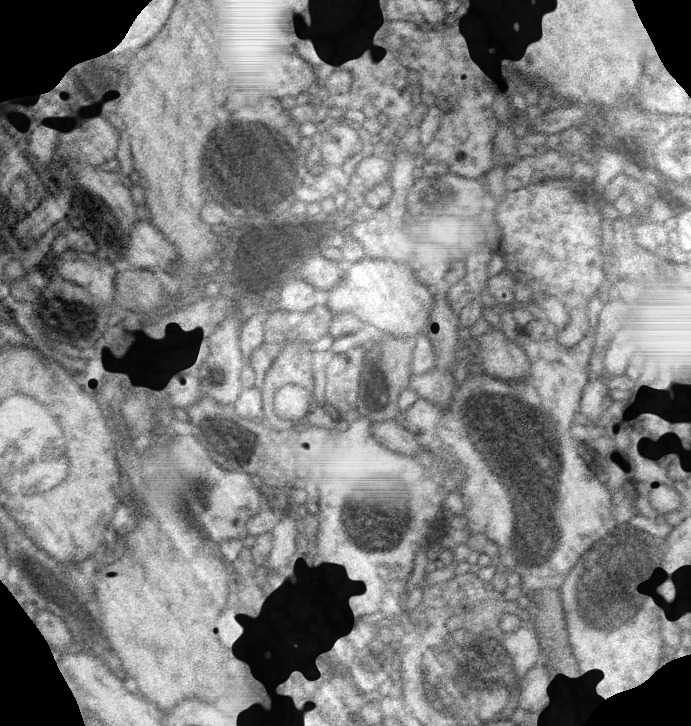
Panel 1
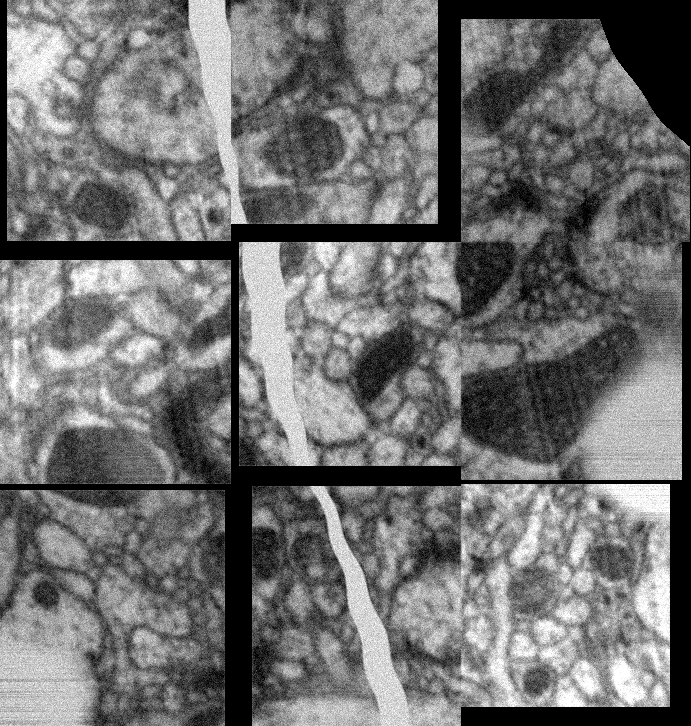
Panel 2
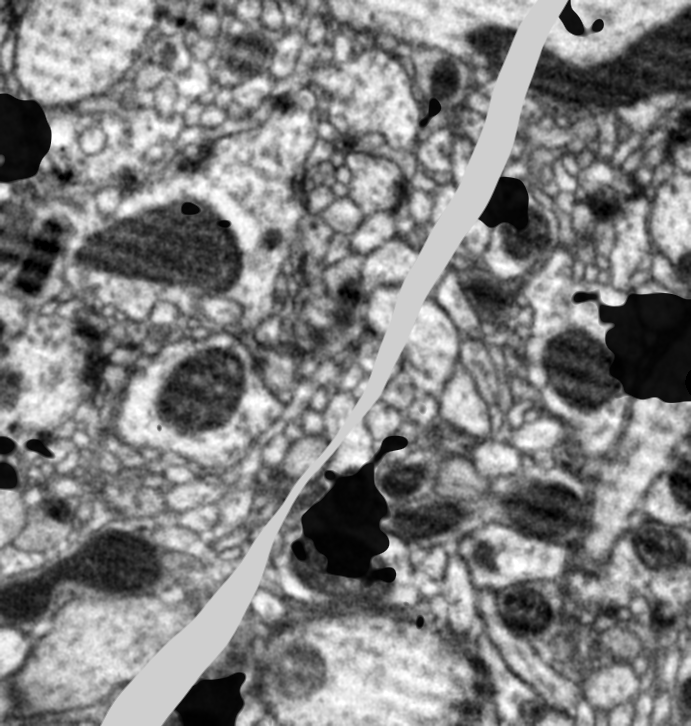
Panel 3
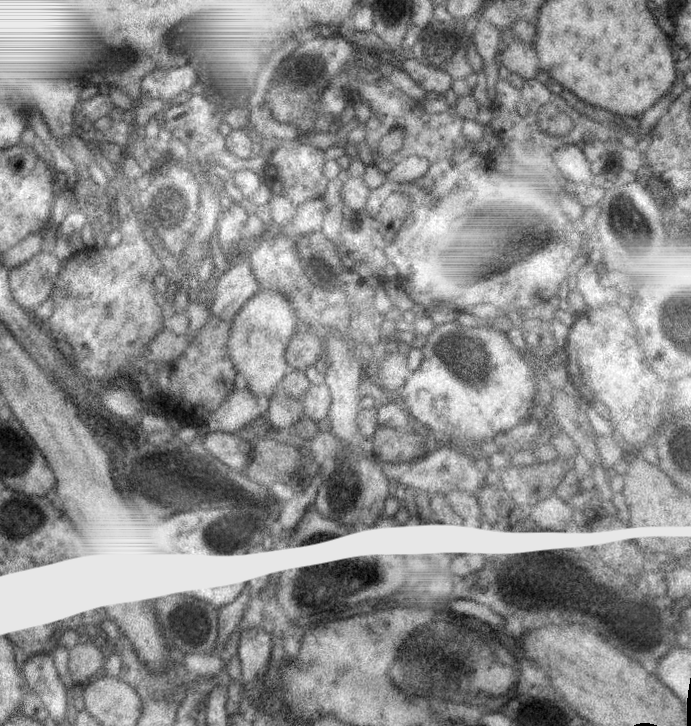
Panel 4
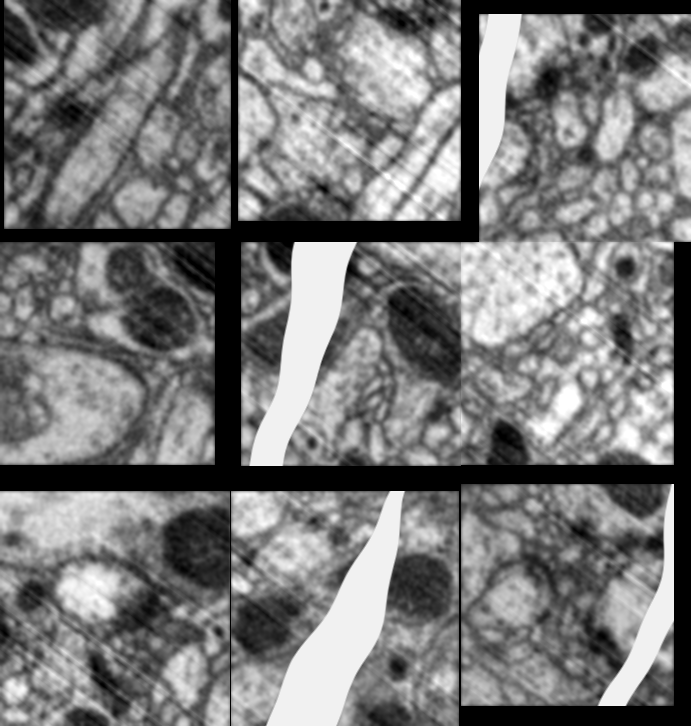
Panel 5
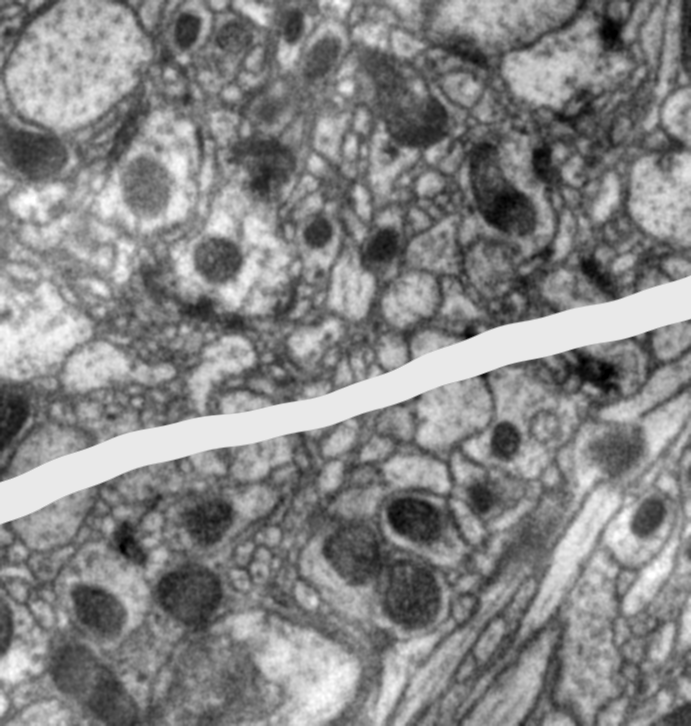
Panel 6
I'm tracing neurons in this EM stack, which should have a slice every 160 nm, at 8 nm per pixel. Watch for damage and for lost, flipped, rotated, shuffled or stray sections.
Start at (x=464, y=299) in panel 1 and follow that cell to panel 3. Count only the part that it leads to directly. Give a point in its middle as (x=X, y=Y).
(x=377, y=185)

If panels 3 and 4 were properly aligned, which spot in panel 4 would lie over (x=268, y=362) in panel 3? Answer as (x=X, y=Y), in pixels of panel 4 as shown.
(x=415, y=346)

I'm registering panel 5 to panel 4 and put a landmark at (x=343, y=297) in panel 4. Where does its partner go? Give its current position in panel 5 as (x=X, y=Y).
(x=610, y=89)

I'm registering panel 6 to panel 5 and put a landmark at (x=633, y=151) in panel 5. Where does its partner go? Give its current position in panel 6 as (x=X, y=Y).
(x=365, y=360)

